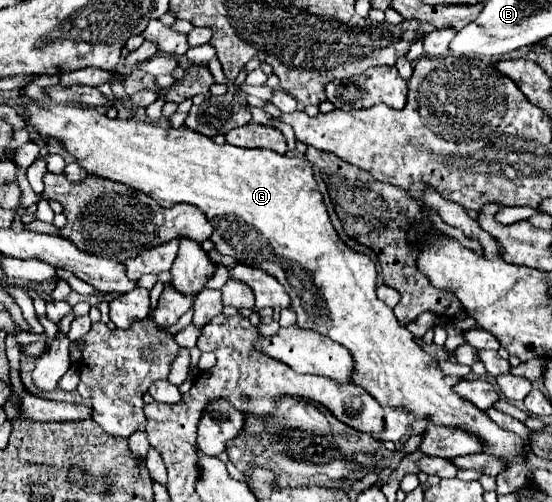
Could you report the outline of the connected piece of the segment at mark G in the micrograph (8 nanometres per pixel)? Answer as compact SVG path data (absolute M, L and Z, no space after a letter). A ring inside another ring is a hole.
M30 102L30 104L28 104L28 116L30 116L30 124L38 130L40 136L50 136L50 138L54 136L54 138L58 138L58 140L74 154L74 158L80 162L80 166L82 166L88 174L98 174L98 176L102 176L102 178L110 178L110 180L114 180L114 182L126 184L126 186L130 186L130 188L136 188L136 190L140 190L140 192L152 196L152 198L154 198L160 206L164 206L164 208L174 206L174 204L178 204L178 202L188 202L188 204L194 204L196 208L200 208L200 210L206 214L206 218L208 218L208 222L212 224L212 228L214 228L214 234L210 236L210 240L214 242L214 246L218 248L218 252L220 252L220 254L226 254L226 256L232 256L232 258L234 258L236 262L240 262L240 264L254 266L254 268L262 268L264 272L268 272L270 276L274 276L274 278L286 288L286 292L288 292L290 298L292 298L292 310L294 310L296 316L298 316L298 326L304 328L304 330L316 330L316 332L320 332L322 336L328 336L328 338L332 338L334 342L338 342L338 344L342 344L344 348L348 348L348 350L352 352L352 356L354 356L354 366L356 366L356 370L354 370L354 380L356 380L356 384L360 384L364 390L368 390L382 406L404 406L404 408L408 408L414 416L430 416L434 424L464 428L464 430L476 434L478 438L482 438L484 444L486 444L486 446L484 446L484 452L486 452L486 454L494 454L496 458L506 460L506 466L512 466L512 464L516 464L516 462L520 462L520 460L524 458L524 442L522 442L518 436L514 436L512 432L506 432L506 430L498 428L482 410L478 410L476 406L470 406L468 400L460 398L460 396L452 390L452 386L454 386L458 380L456 380L454 376L446 376L446 374L438 368L438 362L436 362L430 354L426 354L426 352L416 344L414 336L412 336L404 326L398 324L398 320L396 320L392 308L388 308L384 302L378 300L378 296L376 296L378 272L376 272L374 260L372 260L370 256L362 254L362 252L352 250L350 246L346 246L346 244L340 240L338 232L334 230L334 226L332 226L332 222L330 222L330 214L328 214L328 210L326 210L324 198L322 198L322 194L320 194L320 190L318 190L318 184L316 184L316 180L314 180L314 170L312 170L310 166L292 166L292 164L288 162L288 156L276 154L276 152L272 152L272 150L260 150L260 148L250 150L250 148L238 148L238 146L232 146L232 144L216 144L216 142L212 142L210 138L198 134L196 130L186 130L186 128L178 128L178 130L176 130L176 128L160 128L160 126L154 126L154 124L148 124L148 122L138 122L138 120L132 120L132 118L126 118L126 120L122 120L122 118L108 118L104 112L98 112L98 110L94 110L94 108L76 108L76 106L60 106L60 104Z

